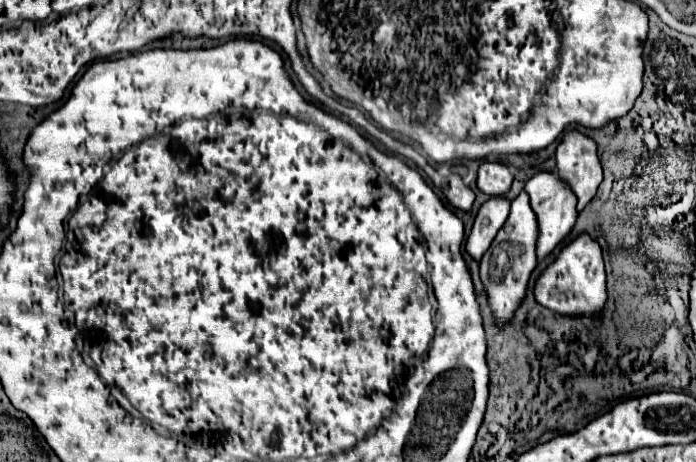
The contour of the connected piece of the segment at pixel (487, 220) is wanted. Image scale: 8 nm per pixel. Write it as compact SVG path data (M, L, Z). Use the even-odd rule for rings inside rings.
M503 196L497 198L489 198L477 212L475 216L475 224L471 228L471 234L465 242L465 250L473 260L481 260L481 256L487 252L487 248L491 246L499 226L503 226L503 222L507 220L507 210L509 210L511 202Z

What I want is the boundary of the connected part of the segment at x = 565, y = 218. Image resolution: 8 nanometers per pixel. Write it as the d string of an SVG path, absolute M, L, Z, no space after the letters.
M539 170L527 184L525 190L529 194L529 202L531 202L531 210L537 216L537 224L539 224L539 238L537 238L537 260L543 262L555 248L557 244L571 232L575 220L577 220L577 210L575 210L575 196L571 194L571 190L567 190L567 186L563 186L563 182L559 182L559 176L555 172L545 172Z

